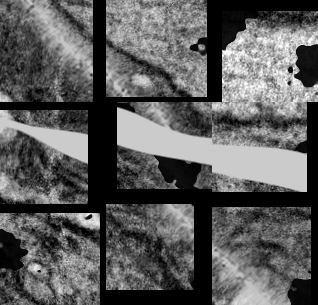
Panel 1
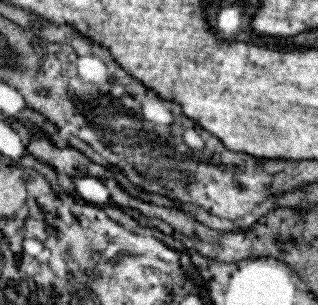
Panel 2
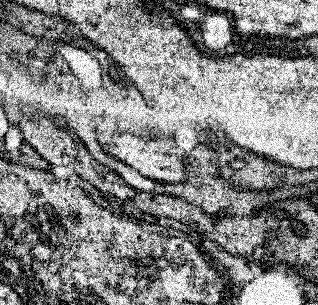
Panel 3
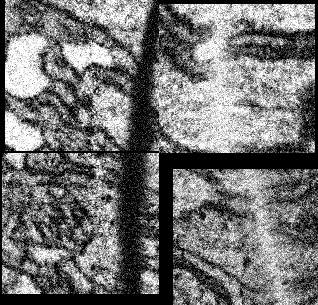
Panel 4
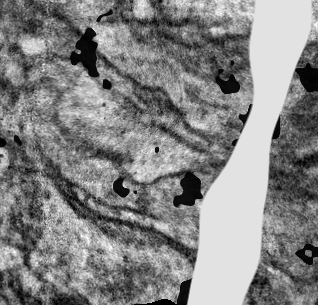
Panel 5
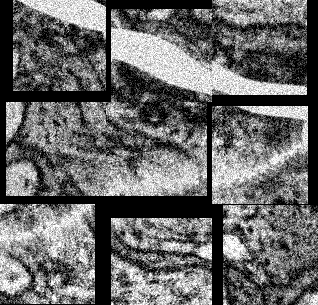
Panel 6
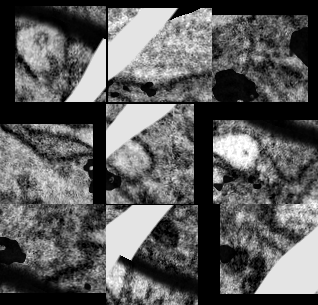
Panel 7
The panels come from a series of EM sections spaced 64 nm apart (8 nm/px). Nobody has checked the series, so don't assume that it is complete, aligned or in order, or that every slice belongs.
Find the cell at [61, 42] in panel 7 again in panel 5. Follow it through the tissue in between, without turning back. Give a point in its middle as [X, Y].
[2, 163]

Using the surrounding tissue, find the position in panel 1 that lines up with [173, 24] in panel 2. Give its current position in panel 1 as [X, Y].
[163, 0]

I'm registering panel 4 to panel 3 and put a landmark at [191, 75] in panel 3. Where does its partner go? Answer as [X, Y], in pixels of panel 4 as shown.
[169, 86]

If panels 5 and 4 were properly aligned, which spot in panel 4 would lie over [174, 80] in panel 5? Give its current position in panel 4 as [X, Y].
[162, 95]

